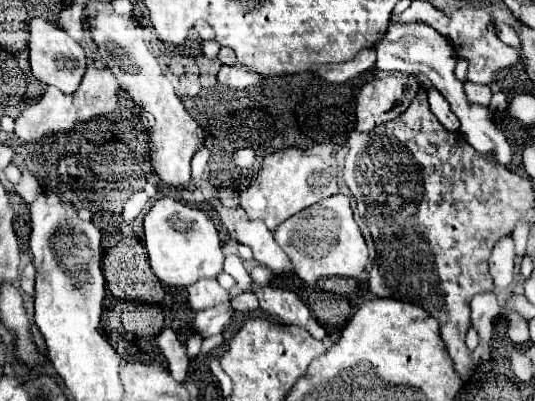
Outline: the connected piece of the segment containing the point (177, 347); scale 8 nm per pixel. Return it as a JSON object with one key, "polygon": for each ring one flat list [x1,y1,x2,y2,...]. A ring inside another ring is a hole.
{"polygon":[[171,328,161,330,161,334,157,336,157,344,159,344,159,348,163,350,163,354,169,362,169,370,173,372,173,378,183,382,185,374,187,374,187,366,189,366,187,346,177,340,177,336]]}

